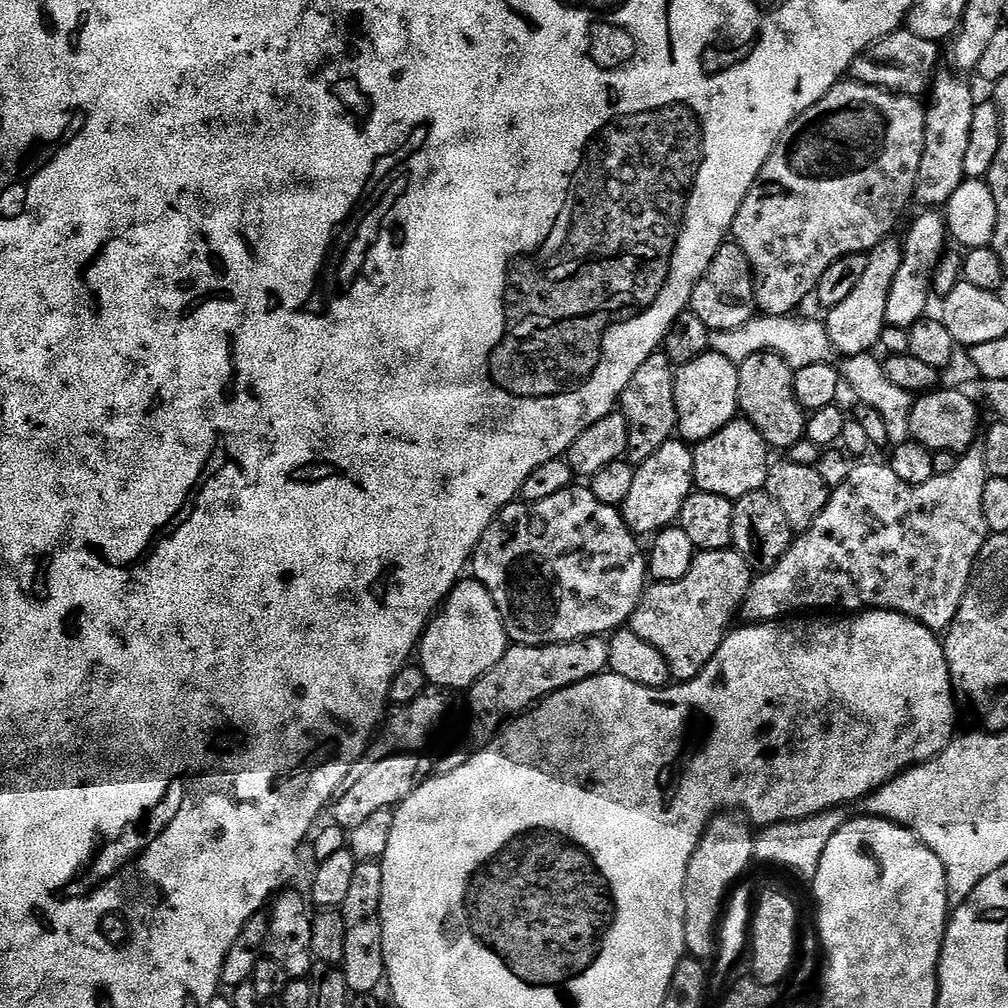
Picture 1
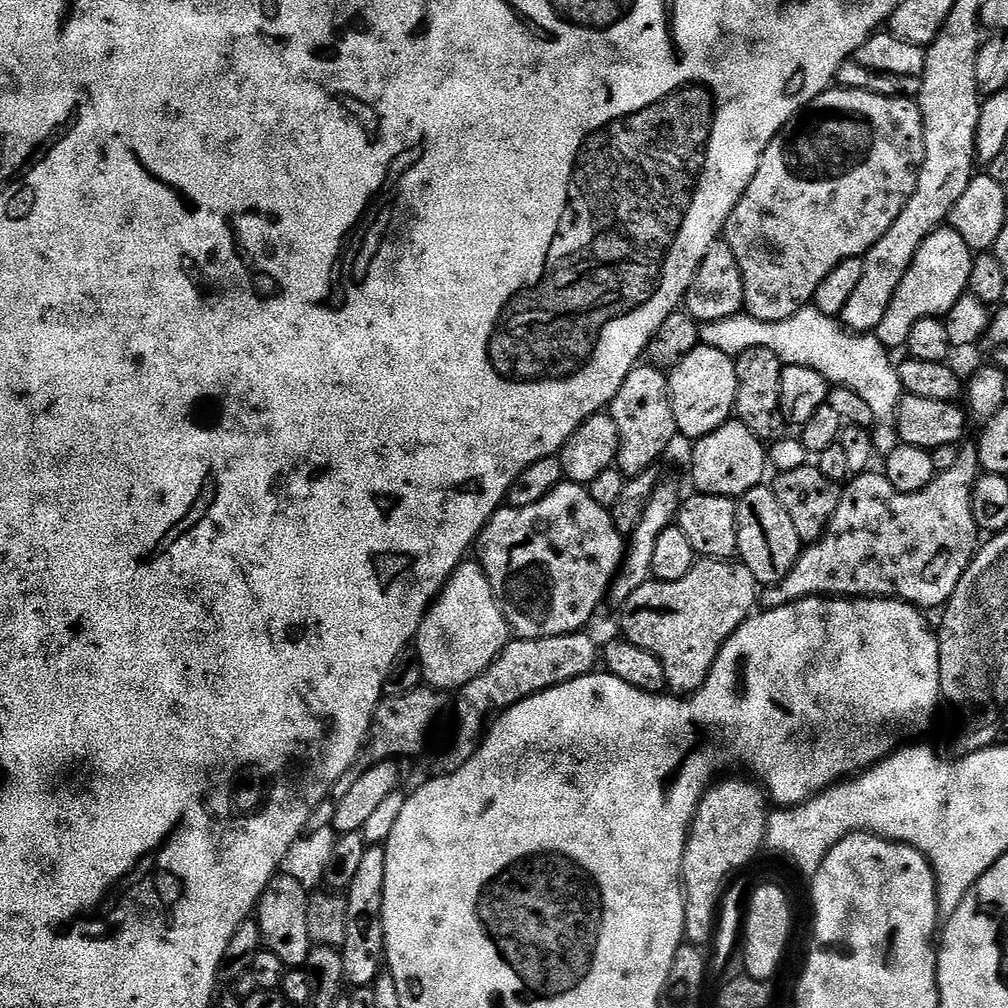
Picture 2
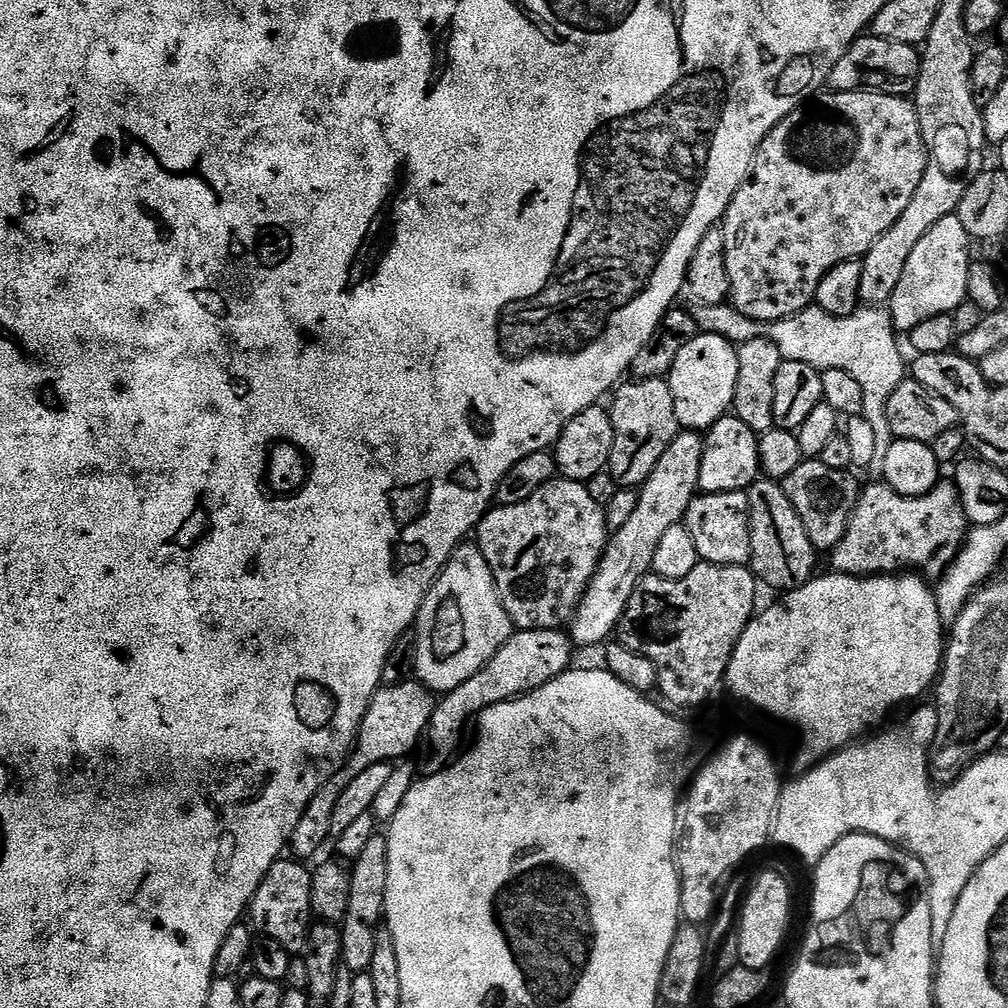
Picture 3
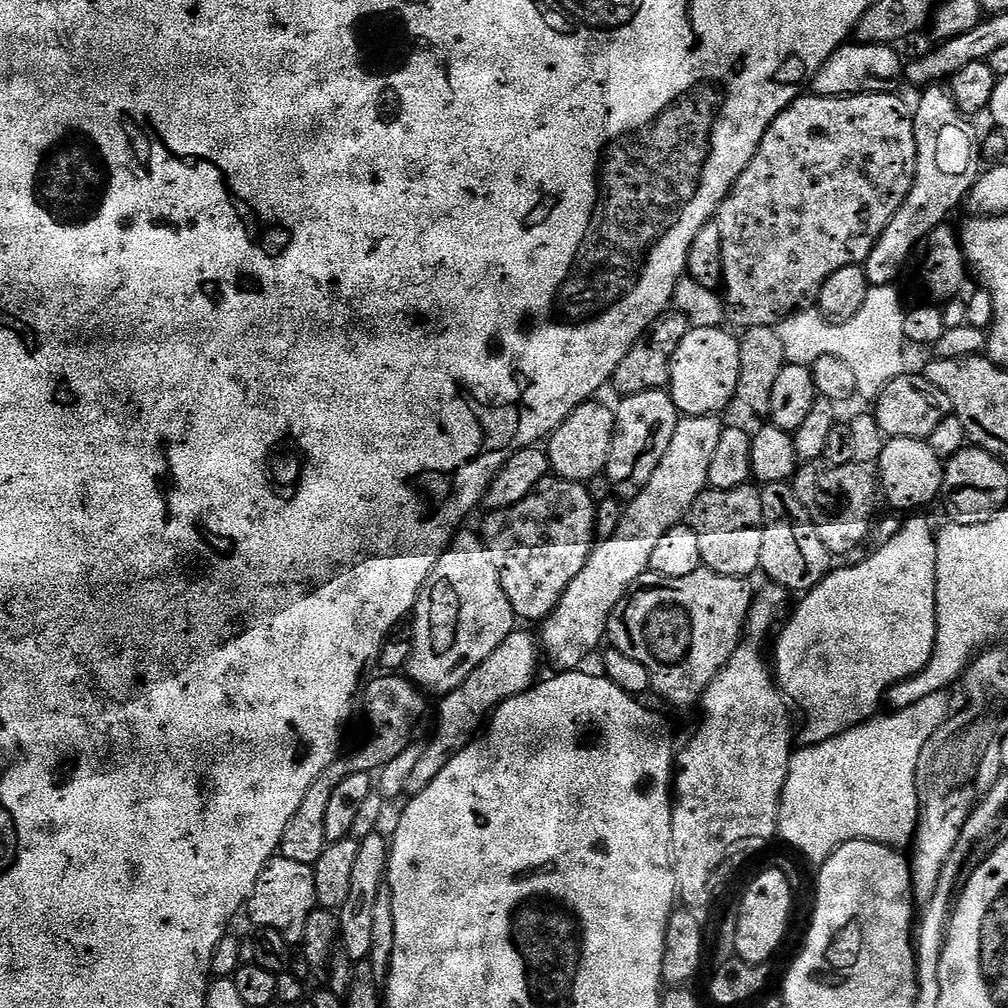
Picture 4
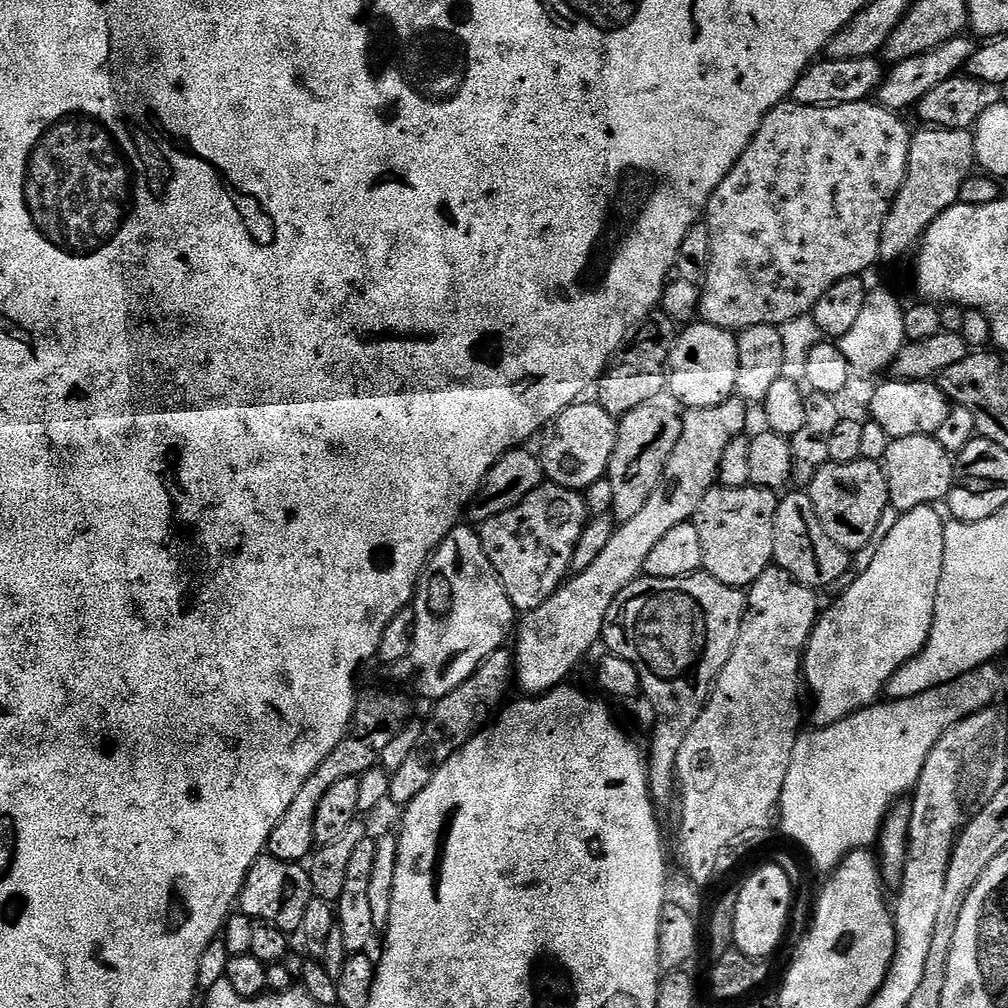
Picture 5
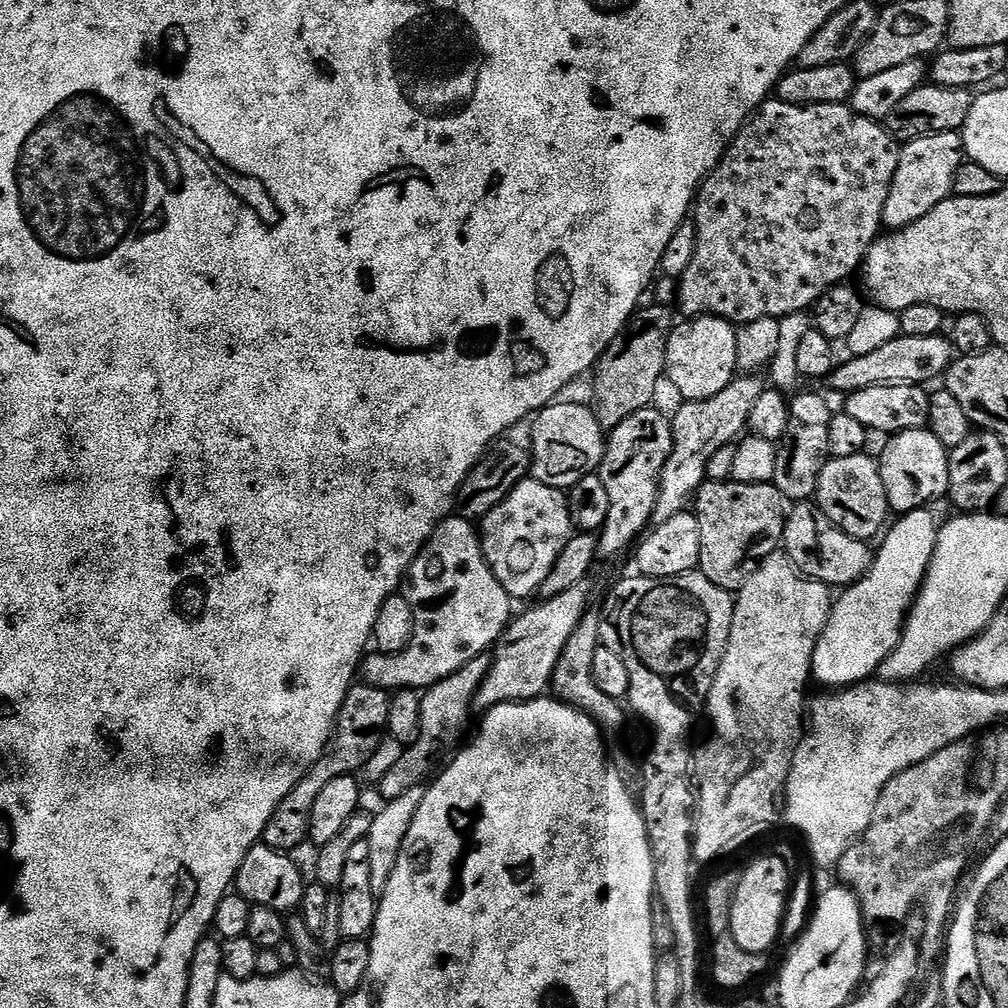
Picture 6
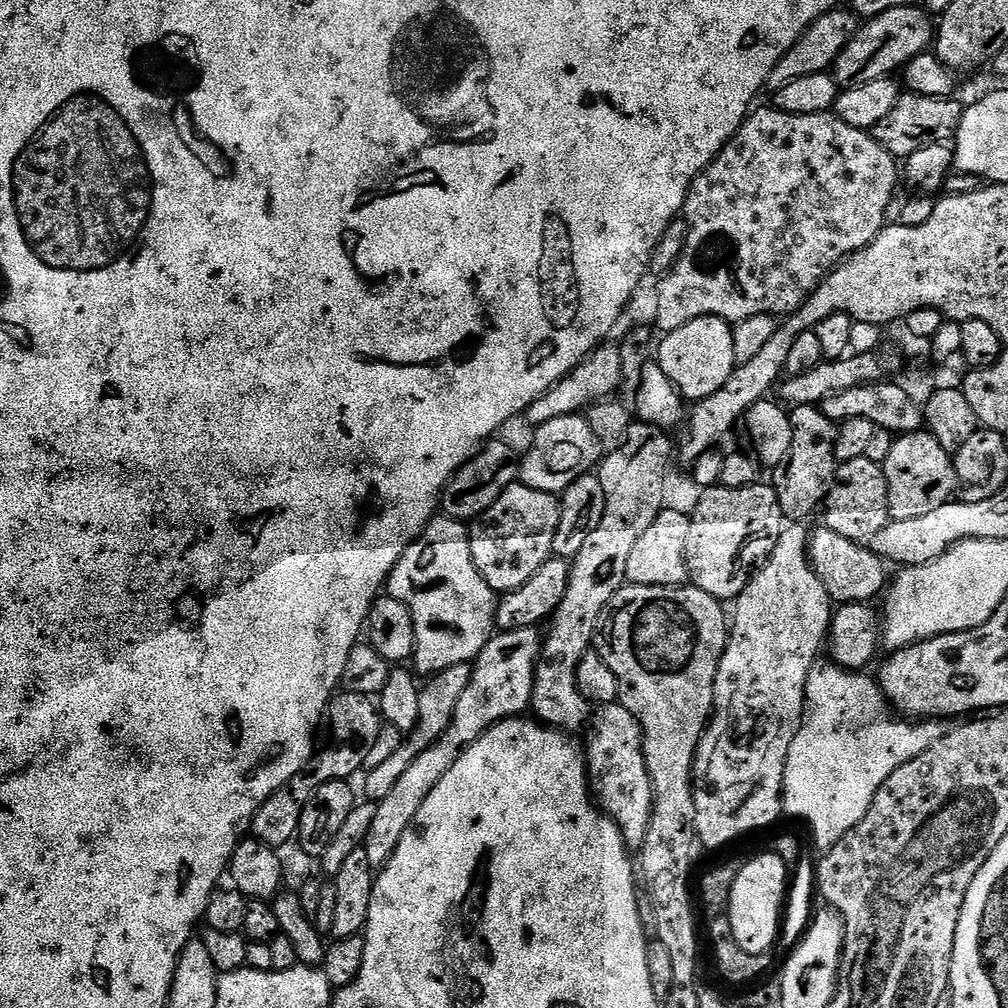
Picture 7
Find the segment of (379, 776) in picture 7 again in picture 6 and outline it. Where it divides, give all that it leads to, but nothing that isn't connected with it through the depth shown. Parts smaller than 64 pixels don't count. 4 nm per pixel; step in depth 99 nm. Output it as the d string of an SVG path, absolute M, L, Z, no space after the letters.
M488 654L474 658L466 662L462 670L450 674L450 678L444 678L420 696L420 736L401 751L404 753L396 761L393 759L389 763L386 774L380 777L378 787L381 801L397 800L408 790L421 787L441 767L436 756L442 755L443 752L451 753L457 747L455 744L469 735L468 723L472 720L476 695L486 682L492 661L493 657Z

